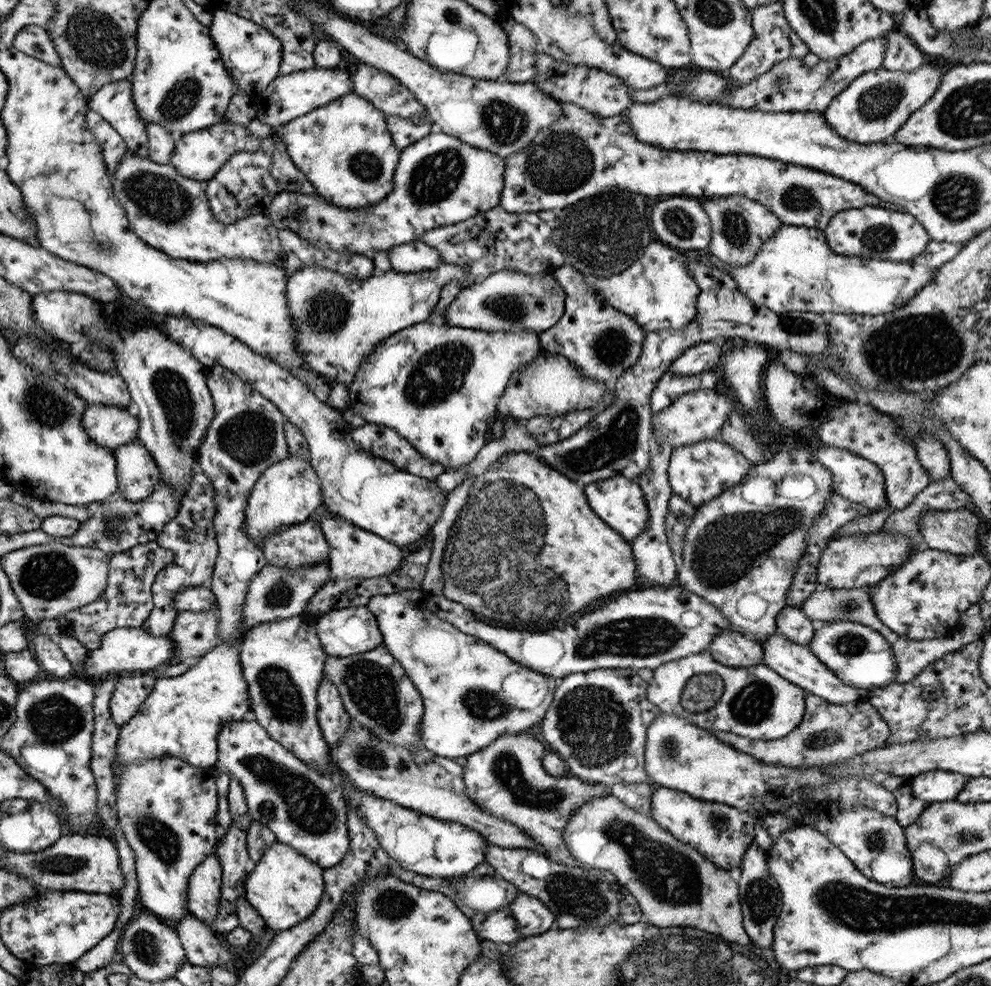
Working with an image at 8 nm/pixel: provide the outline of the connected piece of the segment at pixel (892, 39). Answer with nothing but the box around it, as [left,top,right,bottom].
[883,31,925,71]

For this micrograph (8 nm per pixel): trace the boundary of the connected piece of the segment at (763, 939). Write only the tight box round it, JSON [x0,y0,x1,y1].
[736,841,781,952]

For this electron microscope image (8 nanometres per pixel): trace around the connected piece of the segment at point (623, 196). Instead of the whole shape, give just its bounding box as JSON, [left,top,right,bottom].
[549,189,653,277]

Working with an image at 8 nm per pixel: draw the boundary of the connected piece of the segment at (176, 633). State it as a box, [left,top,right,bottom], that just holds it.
[163,602,218,667]

